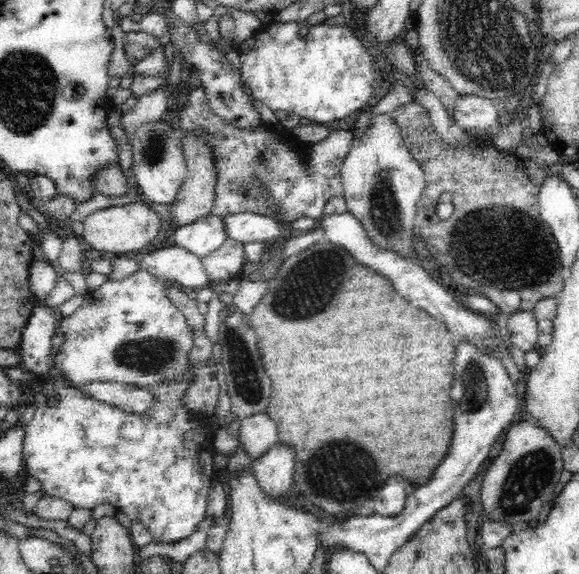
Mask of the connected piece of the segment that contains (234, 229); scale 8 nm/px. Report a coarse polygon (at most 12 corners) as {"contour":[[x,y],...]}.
{"contour":[[255,212],[223,216],[229,238],[269,244],[284,228]]}

